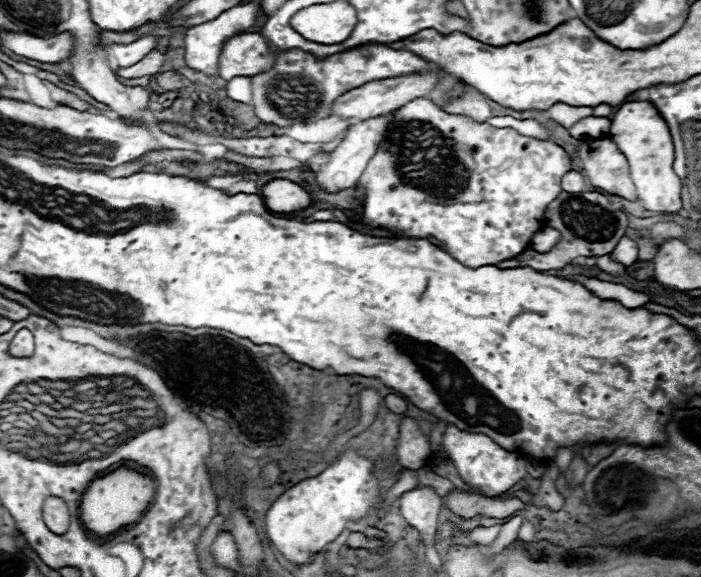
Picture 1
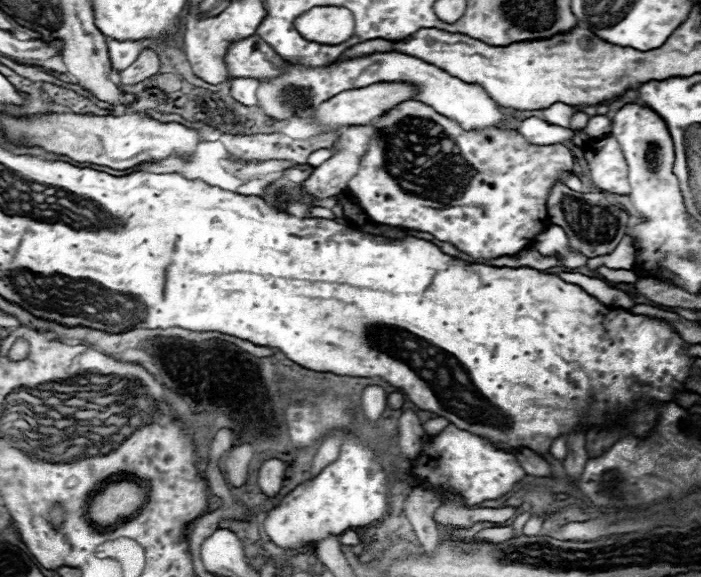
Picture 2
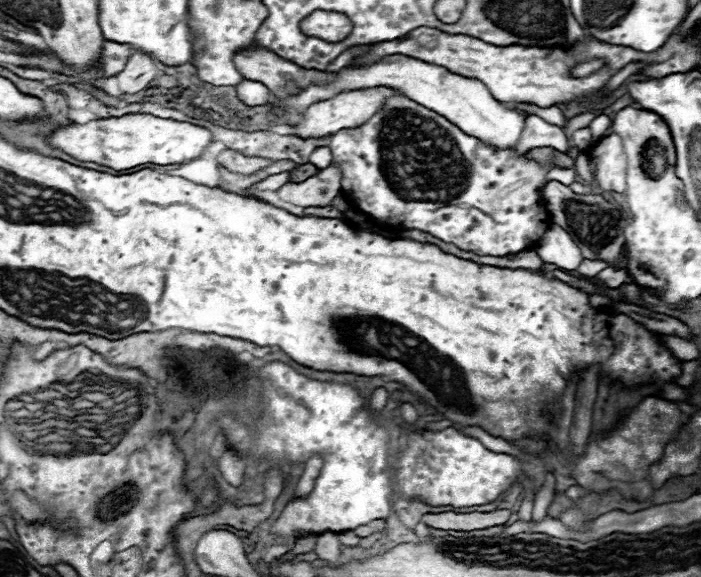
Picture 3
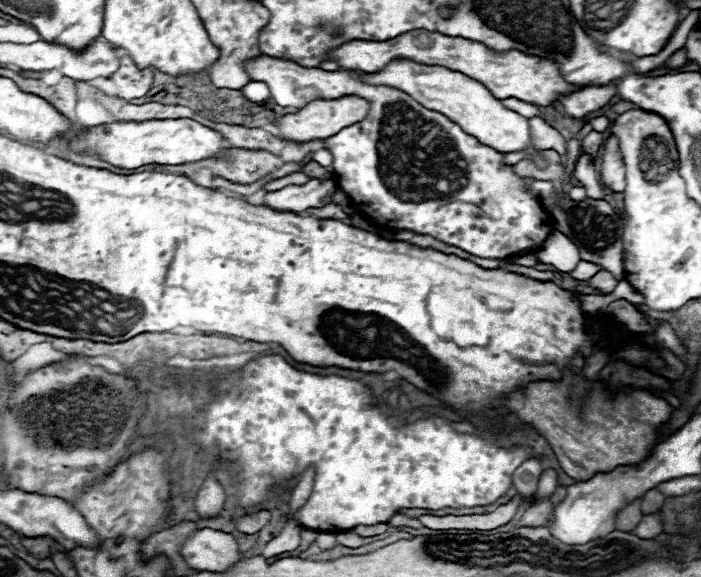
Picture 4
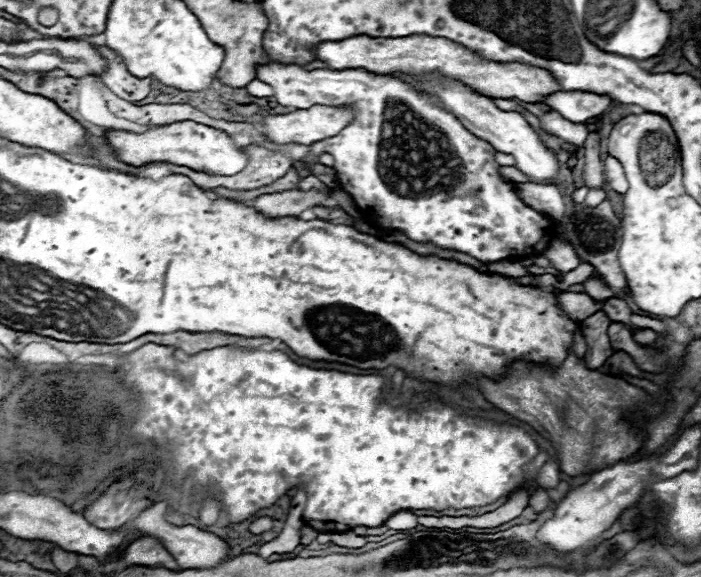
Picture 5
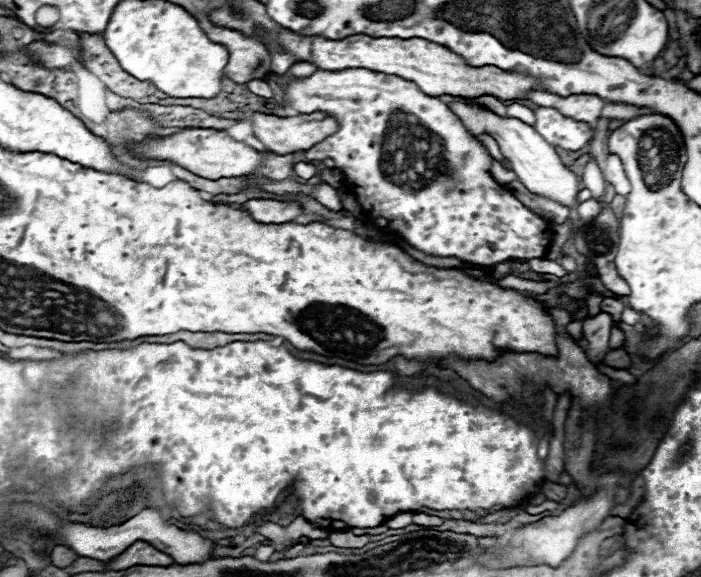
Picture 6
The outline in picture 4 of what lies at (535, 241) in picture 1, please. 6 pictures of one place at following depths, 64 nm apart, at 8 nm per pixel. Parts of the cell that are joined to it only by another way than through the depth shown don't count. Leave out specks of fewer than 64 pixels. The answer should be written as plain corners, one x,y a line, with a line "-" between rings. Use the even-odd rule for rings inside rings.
554,230
546,238
542,248
536,252
536,258
542,264
552,264
558,272
572,272
580,262
580,252
578,252
576,244
572,244
572,240
568,240
568,236

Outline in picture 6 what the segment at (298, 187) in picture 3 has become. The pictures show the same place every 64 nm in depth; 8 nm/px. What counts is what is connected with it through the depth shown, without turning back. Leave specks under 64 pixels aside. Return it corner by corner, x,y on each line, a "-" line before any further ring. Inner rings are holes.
248,200
240,206
240,210
248,210
250,216
260,224
284,224
292,222
300,214
300,202
294,200

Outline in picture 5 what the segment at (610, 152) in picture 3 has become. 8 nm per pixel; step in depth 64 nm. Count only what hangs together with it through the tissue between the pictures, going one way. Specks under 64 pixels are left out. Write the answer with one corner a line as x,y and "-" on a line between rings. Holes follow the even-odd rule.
606,156
606,160
604,160
604,180
606,180
606,186
614,192
624,194
628,190
628,180
624,176
624,168
614,156

